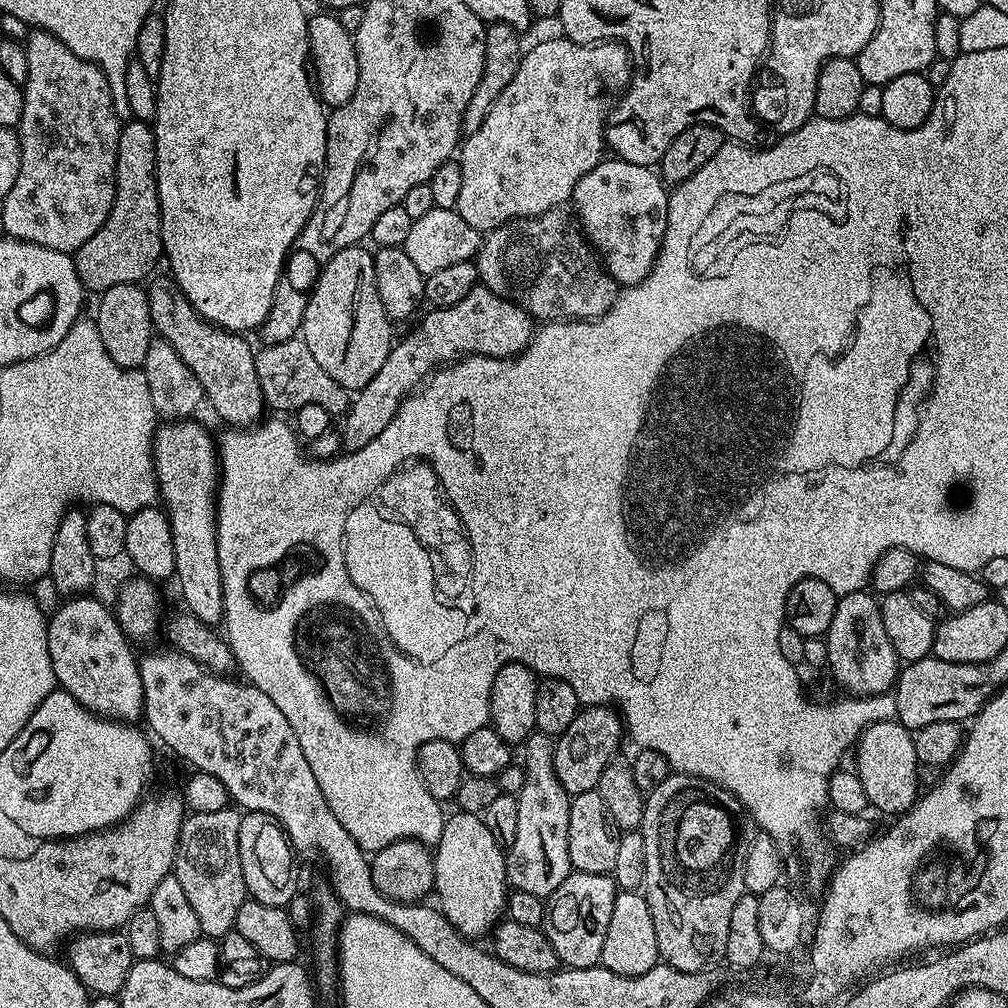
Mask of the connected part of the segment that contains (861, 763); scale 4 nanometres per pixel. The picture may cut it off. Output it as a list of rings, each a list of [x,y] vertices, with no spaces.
[[[883,720],[874,722],[869,728],[860,735],[860,739],[854,745],[854,756],[856,752],[856,765],[854,771],[856,777],[862,782],[866,790],[866,798],[873,809],[877,808],[880,812],[885,812],[891,818],[899,818],[910,811],[913,804],[918,799],[918,793],[921,791],[921,784],[918,778],[918,766],[920,761],[914,754],[913,733],[900,724],[900,721]]]

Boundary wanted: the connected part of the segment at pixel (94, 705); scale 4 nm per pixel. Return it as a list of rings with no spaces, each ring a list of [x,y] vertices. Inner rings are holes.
[[[92,594],[65,599],[51,613],[48,622],[48,645],[57,685],[70,693],[82,707],[90,709],[95,716],[105,716],[107,720],[136,722],[136,719],[141,719],[144,711],[144,691],[138,656],[137,653],[132,653],[133,645],[120,629],[120,624],[109,605],[103,604]]]

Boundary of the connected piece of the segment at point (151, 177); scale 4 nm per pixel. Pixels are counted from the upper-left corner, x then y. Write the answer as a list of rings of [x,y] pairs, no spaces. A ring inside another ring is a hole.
[[[131,119],[121,127],[118,138],[116,197],[112,203],[112,212],[106,218],[104,225],[96,231],[94,238],[90,238],[74,253],[78,278],[85,289],[93,294],[105,292],[110,286],[140,284],[143,276],[153,275],[152,267],[158,262],[161,263],[163,250],[160,233],[160,203],[156,185],[156,133],[149,121]]]

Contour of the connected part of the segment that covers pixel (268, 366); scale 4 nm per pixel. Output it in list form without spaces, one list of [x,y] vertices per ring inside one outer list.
[[[303,339],[264,344],[261,349],[256,352],[256,369],[264,403],[269,409],[277,408],[280,411],[277,413],[280,414],[294,414],[302,406],[313,404],[322,406],[322,410],[326,410],[333,418],[343,417],[348,411],[349,389],[338,386],[338,382],[334,382],[334,378],[330,378],[330,374],[326,374],[326,370],[318,366],[318,361],[315,360],[314,354],[310,354]]]

